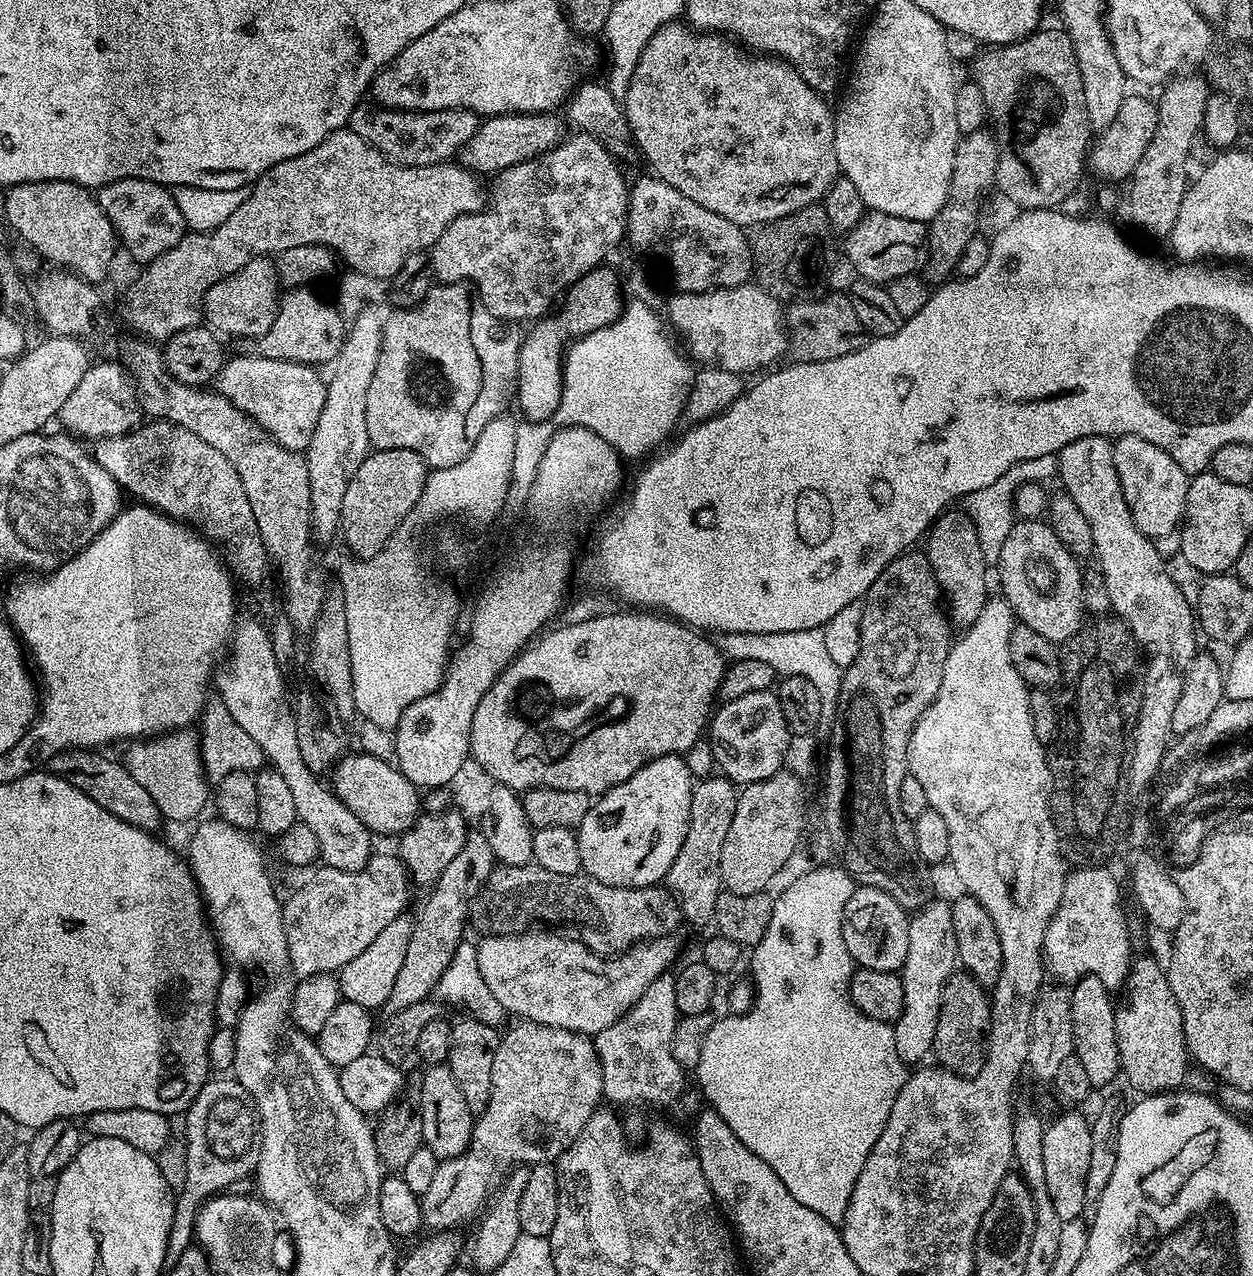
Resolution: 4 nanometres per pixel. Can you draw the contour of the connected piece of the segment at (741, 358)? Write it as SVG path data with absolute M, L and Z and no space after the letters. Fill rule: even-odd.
M756 282L739 284L733 288L715 288L709 292L675 293L673 300L669 299L666 311L672 315L672 324L680 331L680 336L688 340L689 357L696 356L695 363L700 366L719 366L722 370L730 370L741 374L749 374L759 364L777 363L776 356L786 352L786 325L784 312L778 307L778 301Z

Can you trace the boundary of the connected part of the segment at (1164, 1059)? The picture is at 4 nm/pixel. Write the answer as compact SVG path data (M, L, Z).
M1137 955L1133 959L1128 969L1128 979L1126 981L1126 991L1123 1004L1117 1007L1116 1010L1116 1037L1118 1038L1118 1054L1120 1055L1120 1066L1122 1069L1122 1076L1125 1076L1134 1087L1137 1088L1137 1093L1151 1094L1153 1092L1170 1092L1181 1087L1180 1084L1184 1080L1184 1075L1188 1072L1188 1064L1190 1065L1190 1057L1188 1054L1188 1043L1184 1040L1184 1027L1182 1026L1182 1010L1178 1006L1178 998L1174 998L1174 990L1170 990L1170 982L1168 981L1168 973L1163 963L1159 964L1152 956Z

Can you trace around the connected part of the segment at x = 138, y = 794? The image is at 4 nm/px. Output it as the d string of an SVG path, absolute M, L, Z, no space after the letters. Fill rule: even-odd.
M68 748L64 752L55 752L50 761L51 771L56 773L58 778L70 782L82 794L94 798L102 810L114 814L114 818L120 818L122 822L128 822L130 826L141 828L143 832L155 833L156 827L162 824L162 817L154 798L142 790L139 782L134 782L134 774L123 763L111 760L100 750L91 748Z

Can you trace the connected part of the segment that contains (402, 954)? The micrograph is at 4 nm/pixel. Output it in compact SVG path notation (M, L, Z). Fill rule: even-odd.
M400 913L398 918L394 918L394 921L390 922L370 942L369 946L362 950L361 954L358 954L358 957L340 969L337 980L343 999L369 1010L376 1010L376 1007L383 1007L387 1003L390 994L393 992L398 973L402 970L403 959L406 958L406 947L410 944L414 920L415 915L413 913Z

